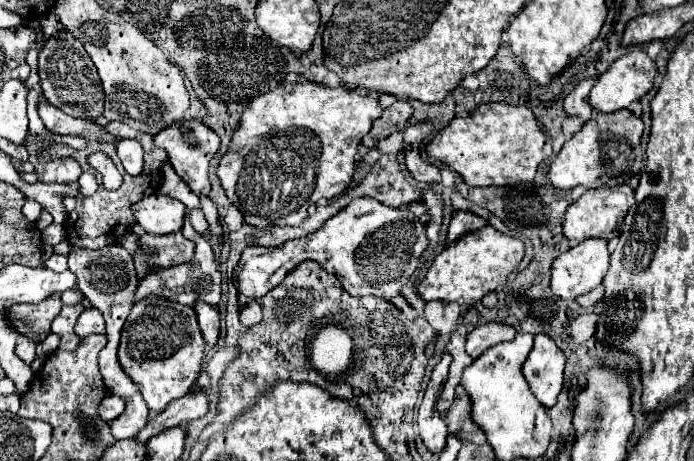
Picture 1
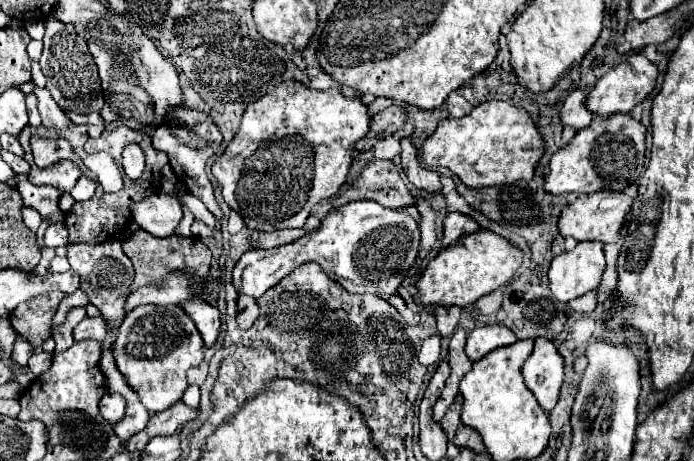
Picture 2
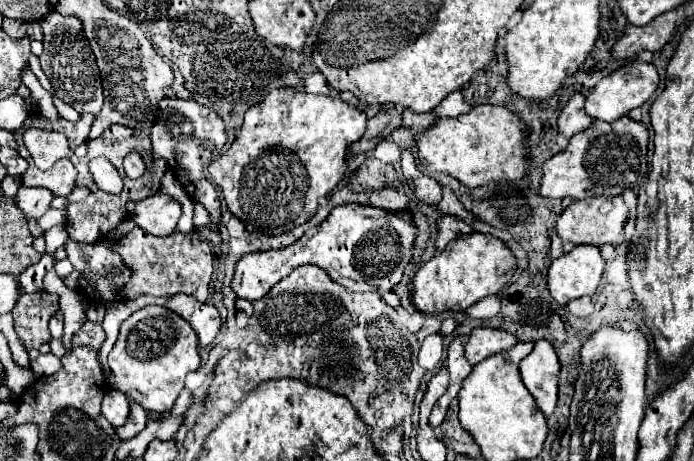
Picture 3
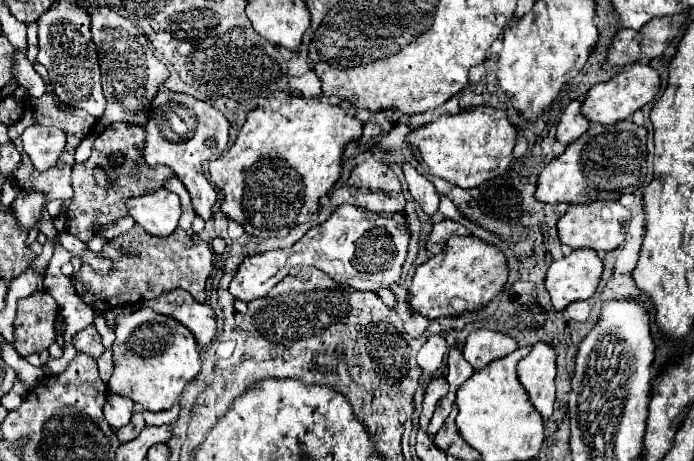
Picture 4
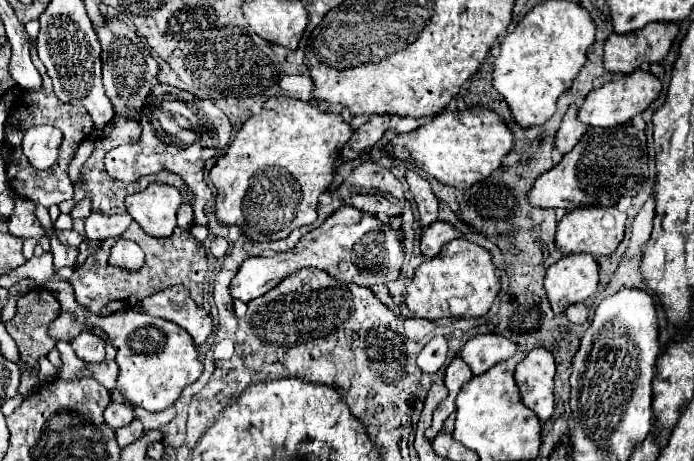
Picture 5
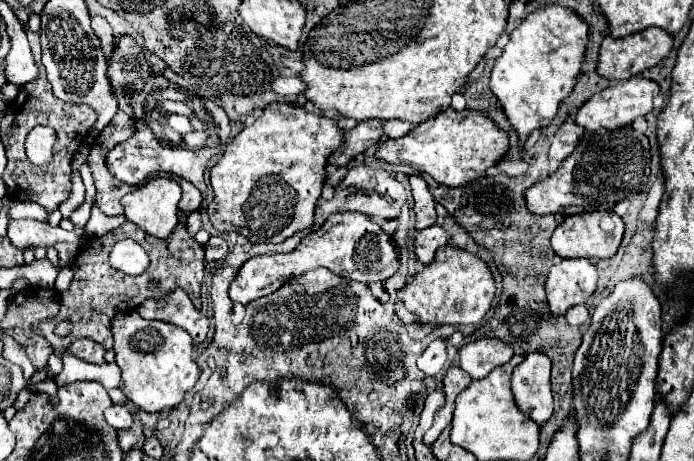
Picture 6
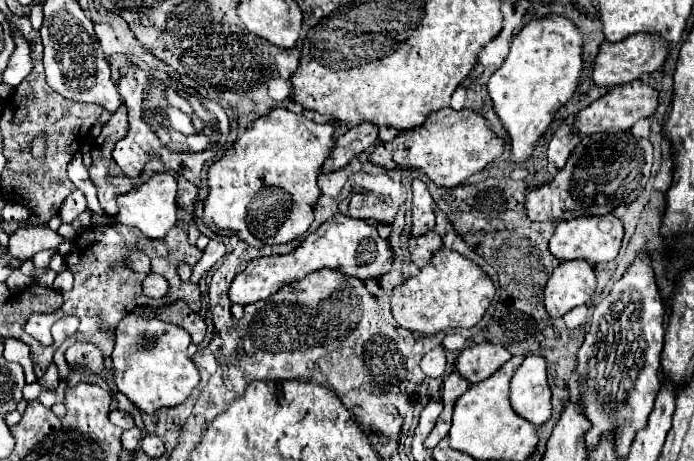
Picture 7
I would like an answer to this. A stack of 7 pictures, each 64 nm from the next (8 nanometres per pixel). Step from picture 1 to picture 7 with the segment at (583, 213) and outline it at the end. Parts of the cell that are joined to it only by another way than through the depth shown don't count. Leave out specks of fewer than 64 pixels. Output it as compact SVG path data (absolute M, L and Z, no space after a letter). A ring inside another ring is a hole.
M614 214L580 216L580 218L558 222L556 232L550 238L550 252L562 262L576 260L576 258L584 258L588 262L608 262L618 256L622 236L624 236L624 226Z

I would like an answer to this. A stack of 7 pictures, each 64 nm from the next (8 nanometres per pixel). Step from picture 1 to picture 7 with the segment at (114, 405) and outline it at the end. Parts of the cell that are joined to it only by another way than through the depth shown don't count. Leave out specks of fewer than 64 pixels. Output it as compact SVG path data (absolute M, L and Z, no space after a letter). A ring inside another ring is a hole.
M112 410L112 412L108 414L108 418L110 418L110 422L112 422L114 426L118 426L118 428L122 428L122 430L134 428L132 416L130 416L128 412L124 412L124 410Z

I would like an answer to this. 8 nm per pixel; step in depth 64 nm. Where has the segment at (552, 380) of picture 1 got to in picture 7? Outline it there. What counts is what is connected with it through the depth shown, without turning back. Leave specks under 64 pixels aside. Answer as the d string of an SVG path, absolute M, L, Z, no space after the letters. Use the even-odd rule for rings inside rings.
M528 356L516 368L510 382L510 402L512 408L534 426L542 426L550 418L548 364L542 356Z

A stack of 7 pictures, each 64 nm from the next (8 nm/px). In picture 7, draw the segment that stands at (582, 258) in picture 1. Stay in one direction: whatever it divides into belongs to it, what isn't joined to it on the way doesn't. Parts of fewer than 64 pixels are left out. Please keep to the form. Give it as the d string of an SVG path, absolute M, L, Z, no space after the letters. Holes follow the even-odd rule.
M586 260L560 262L544 288L544 304L552 318L586 304L596 290L596 272Z

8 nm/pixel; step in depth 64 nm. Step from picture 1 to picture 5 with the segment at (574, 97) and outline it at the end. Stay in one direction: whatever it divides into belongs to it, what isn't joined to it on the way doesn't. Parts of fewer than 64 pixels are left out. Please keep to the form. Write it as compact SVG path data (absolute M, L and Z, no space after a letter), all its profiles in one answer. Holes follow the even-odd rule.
M572 104L572 106L568 108L568 112L564 114L564 118L562 118L560 130L556 132L554 144L556 144L556 148L558 148L562 154L566 154L568 148L572 148L572 146L582 138L582 134L586 132L586 126L584 126L582 122L578 122L576 114L578 114L578 108Z

